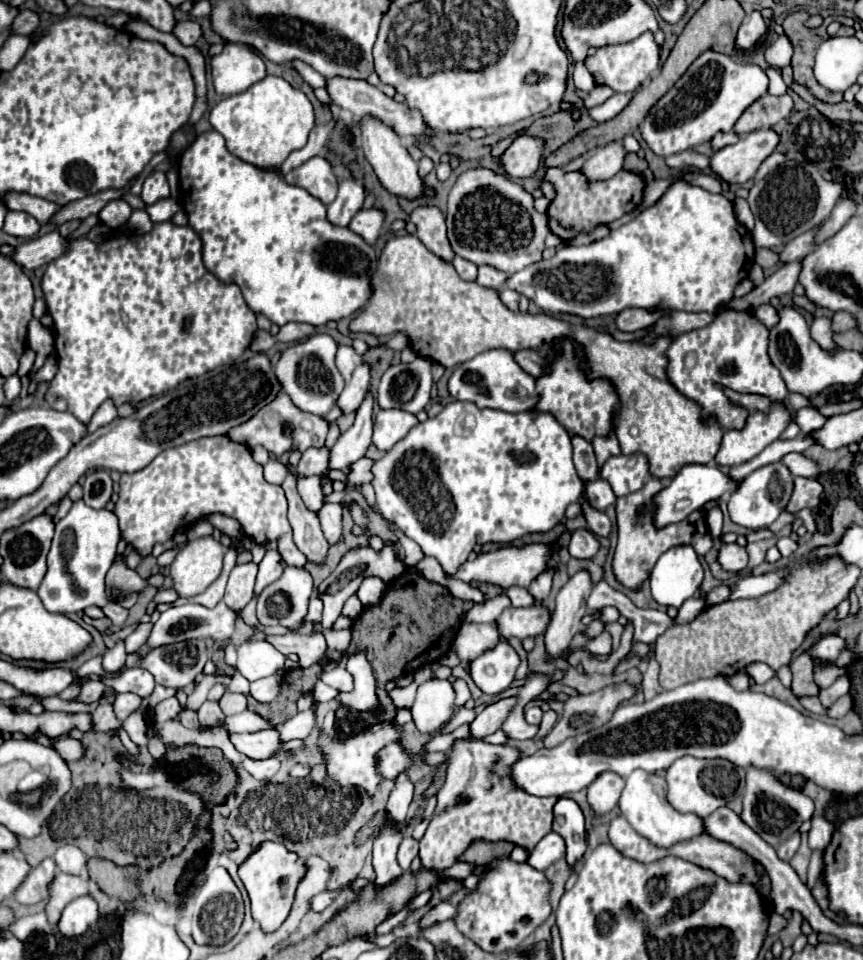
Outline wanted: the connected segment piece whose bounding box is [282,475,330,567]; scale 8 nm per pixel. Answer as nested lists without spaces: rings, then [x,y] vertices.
[[[292,475],[286,477],[286,481],[282,483],[282,489],[286,491],[286,497],[288,497],[288,521],[294,531],[296,547],[306,555],[308,563],[322,567],[326,563],[330,545],[320,529],[318,515],[312,515],[312,511],[304,507],[304,501],[296,491],[296,479]]]

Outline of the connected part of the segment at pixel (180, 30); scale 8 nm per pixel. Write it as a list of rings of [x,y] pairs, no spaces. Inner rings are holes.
[[[186,19],[186,21],[180,21],[174,29],[174,35],[184,43],[184,45],[196,45],[196,41],[200,39],[202,35],[202,29],[200,25],[194,21],[194,19]]]

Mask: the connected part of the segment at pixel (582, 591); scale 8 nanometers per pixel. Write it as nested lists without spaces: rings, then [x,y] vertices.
[[[578,571],[558,593],[552,623],[546,629],[544,645],[550,661],[560,659],[566,653],[572,637],[582,631],[580,619],[588,613],[586,601],[592,591],[592,581],[588,571]]]

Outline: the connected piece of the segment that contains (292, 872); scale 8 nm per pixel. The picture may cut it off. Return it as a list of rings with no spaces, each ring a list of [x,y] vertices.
[[[262,841],[240,865],[238,875],[252,901],[252,917],[264,933],[274,933],[290,915],[298,883],[306,875],[306,865],[300,861],[298,853],[290,851],[280,841]]]

